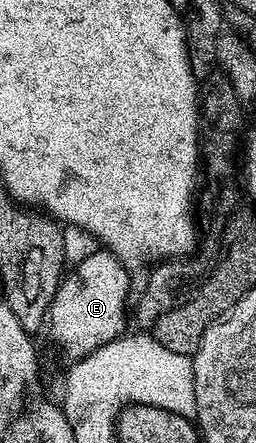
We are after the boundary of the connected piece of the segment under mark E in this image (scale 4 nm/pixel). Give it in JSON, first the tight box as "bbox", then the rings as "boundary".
{"bbox":[46,248,129,360],"boundary":[[[97,248],[92,256],[75,263],[63,275],[49,305],[46,326],[52,329],[53,340],[64,349],[68,360],[85,358],[98,347],[125,333],[124,305],[128,302],[128,274],[129,267],[120,259],[115,258],[109,250]]]}

